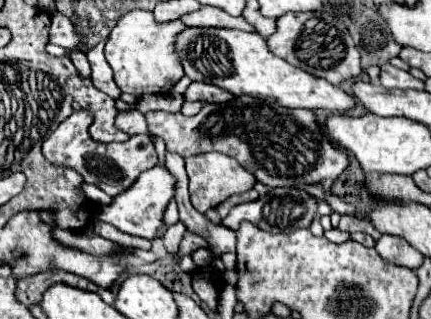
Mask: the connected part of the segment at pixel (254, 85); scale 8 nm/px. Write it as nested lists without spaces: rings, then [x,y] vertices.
[[[185,27],[175,37],[175,51],[181,67],[191,81],[203,81],[217,85],[233,95],[255,95],[257,99],[275,99],[283,107],[301,109],[331,109],[343,113],[355,105],[355,101],[339,87],[299,69],[291,67],[281,57],[273,55],[261,35],[241,29],[223,27]]]

